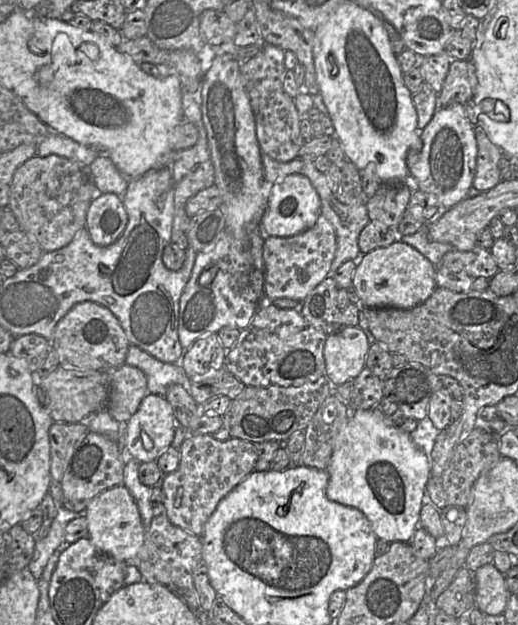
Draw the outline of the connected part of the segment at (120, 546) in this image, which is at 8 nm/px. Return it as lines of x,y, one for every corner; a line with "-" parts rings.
124,485
112,487
93,498
88,503
84,516
88,522
88,539
97,549
127,566
134,565
146,531
137,504

